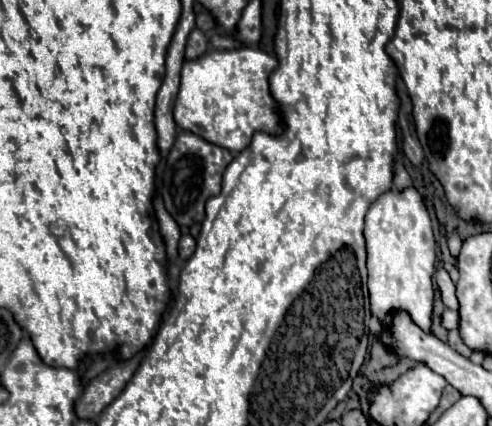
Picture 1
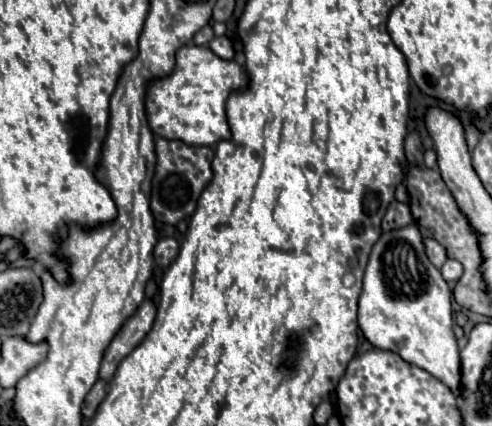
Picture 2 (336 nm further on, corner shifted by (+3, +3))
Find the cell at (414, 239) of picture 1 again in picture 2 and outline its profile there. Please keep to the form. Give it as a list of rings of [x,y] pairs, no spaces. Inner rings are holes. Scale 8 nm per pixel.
[[[408,225],[404,229],[396,229],[392,233],[382,233],[376,245],[372,247],[368,267],[364,271],[364,287],[358,303],[358,325],[364,333],[364,337],[378,349],[394,351],[404,361],[428,371],[438,381],[442,381],[446,387],[452,389],[456,397],[462,395],[462,371],[460,371],[460,353],[458,343],[452,331],[452,291],[448,289],[448,283],[442,279],[440,269],[436,269],[422,245],[422,235],[416,225]]]

